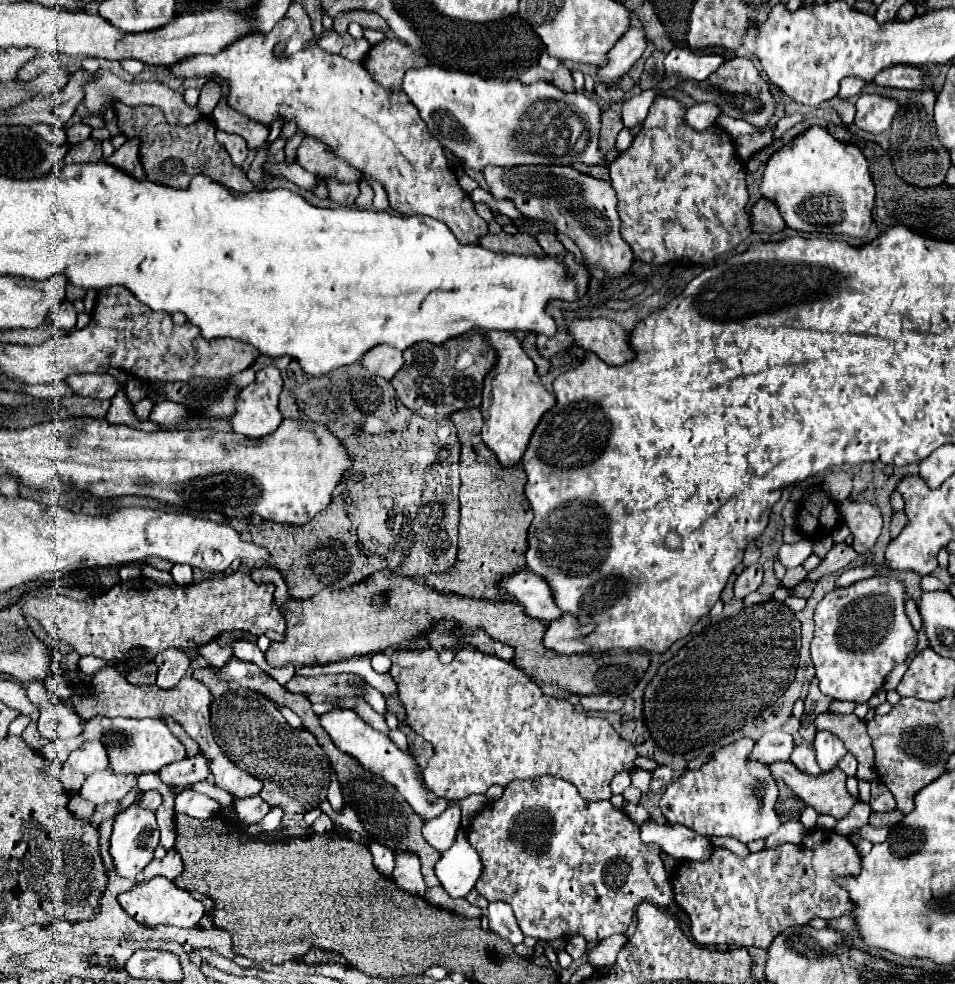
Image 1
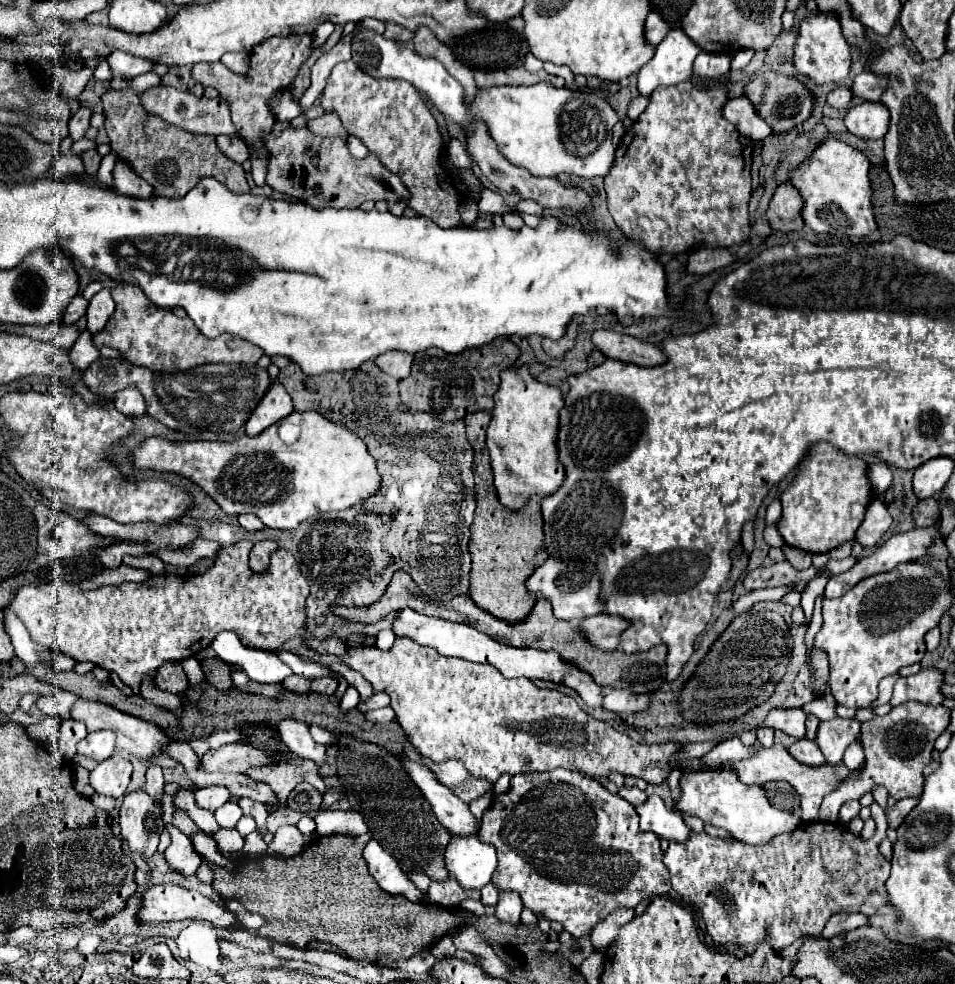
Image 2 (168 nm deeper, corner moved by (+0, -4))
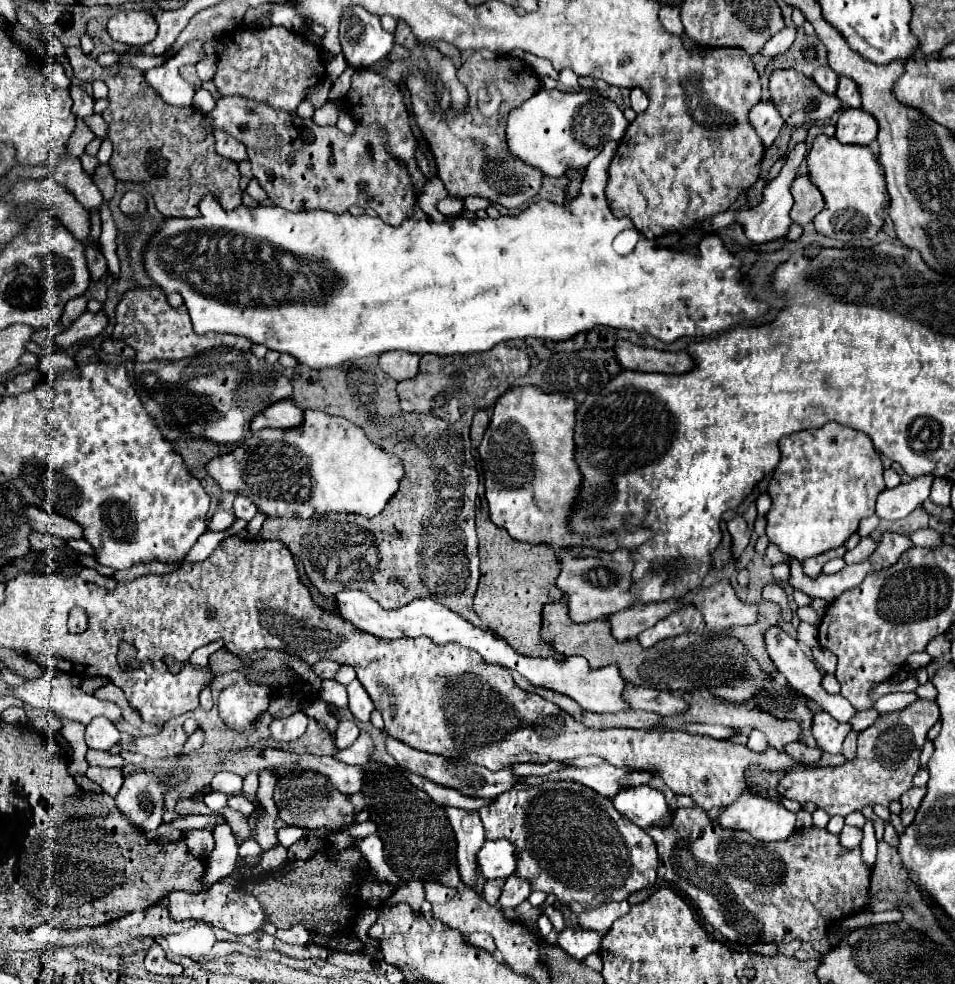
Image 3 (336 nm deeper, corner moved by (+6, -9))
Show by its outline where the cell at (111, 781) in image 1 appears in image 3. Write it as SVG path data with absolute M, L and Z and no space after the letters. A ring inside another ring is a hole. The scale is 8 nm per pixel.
M89 767L85 775L111 797L115 797L123 785L123 771L119 767Z

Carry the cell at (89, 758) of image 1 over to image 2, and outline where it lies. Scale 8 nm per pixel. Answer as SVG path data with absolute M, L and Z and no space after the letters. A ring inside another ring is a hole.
M97 730L89 732L85 740L77 744L77 752L83 756L89 756L97 762L107 760L109 756L115 754L115 734L111 730Z

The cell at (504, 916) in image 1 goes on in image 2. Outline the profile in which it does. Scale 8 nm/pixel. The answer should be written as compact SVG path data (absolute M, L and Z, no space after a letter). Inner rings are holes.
M505 892L499 896L499 902L497 902L497 918L501 918L503 922L509 922L509 924L519 924L521 922L521 910L523 910L523 902L521 902L521 896L513 894L513 892Z

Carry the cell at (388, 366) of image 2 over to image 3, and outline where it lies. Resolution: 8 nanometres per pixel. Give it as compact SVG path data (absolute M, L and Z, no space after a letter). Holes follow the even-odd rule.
M389 351L379 357L379 369L385 371L395 381L405 381L417 375L419 371L419 355L403 353L403 351Z

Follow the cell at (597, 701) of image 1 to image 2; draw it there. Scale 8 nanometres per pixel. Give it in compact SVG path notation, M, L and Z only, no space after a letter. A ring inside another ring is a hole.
M607 688L603 696L603 706L609 712L617 714L633 714L633 712L643 712L651 704L649 694L633 694L629 690L613 690Z

